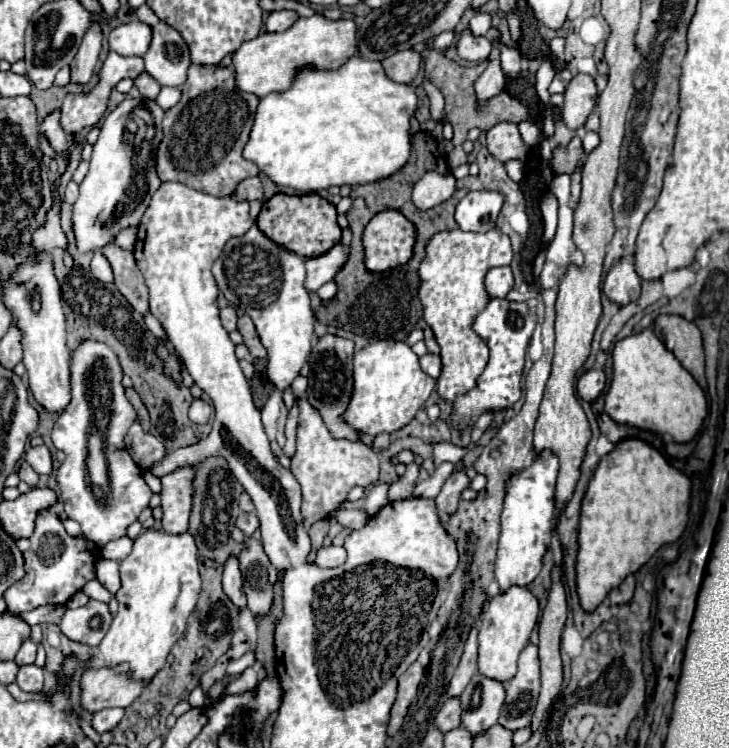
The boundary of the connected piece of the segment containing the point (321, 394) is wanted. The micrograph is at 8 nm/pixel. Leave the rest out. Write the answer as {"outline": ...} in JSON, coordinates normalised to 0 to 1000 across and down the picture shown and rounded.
{"outline":[[[447,447],[444,452],[439,452],[425,471],[425,500],[422,500],[422,524],[417,524],[414,529],[439,551],[447,572],[453,575],[453,580],[458,586],[477,586],[477,588],[491,588],[494,578],[480,570],[472,561],[472,551],[480,540],[483,532],[483,521],[486,521],[486,505],[483,505],[483,479],[486,479],[486,457],[458,449],[458,447]]]}

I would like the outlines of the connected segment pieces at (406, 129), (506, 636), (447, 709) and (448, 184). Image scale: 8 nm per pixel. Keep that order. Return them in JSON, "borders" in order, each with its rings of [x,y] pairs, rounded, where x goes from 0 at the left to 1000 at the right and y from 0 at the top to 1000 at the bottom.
{"borders":[[[[486,75],[464,94],[414,91],[392,123],[373,123],[357,134],[335,209],[351,217],[357,230],[370,235],[379,246],[406,251],[417,259],[439,257],[453,249],[519,243],[557,222],[565,198],[562,158],[571,144],[571,118],[535,107],[521,83]]],[[[700,783],[694,791],[669,802],[656,832],[656,898],[689,912],[697,912],[708,901],[713,872],[727,856],[727,845],[738,832],[738,802],[719,783]]],[[[615,933],[609,939],[609,944],[604,947],[604,952],[595,960],[595,968],[606,976],[623,976],[634,968],[634,944],[631,944],[631,933]]],[[[584,230],[579,241],[568,249],[565,267],[573,278],[587,281],[590,278],[590,262],[620,262],[626,254],[623,235],[604,235],[601,230]]]]}

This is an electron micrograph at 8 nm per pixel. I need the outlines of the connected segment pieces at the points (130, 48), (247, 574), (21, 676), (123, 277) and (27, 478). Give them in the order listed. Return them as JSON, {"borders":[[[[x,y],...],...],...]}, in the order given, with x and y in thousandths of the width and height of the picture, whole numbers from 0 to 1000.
{"borders":[[[[178,29],[156,37],[148,48],[151,67],[167,75],[198,75],[209,56],[209,37],[198,29]]],[[[337,719],[337,733],[329,738],[326,749],[335,773],[335,794],[340,799],[337,810],[348,824],[365,824],[376,807],[381,765],[362,741],[359,727],[348,719]]],[[[49,888],[27,890],[25,904],[22,904],[22,914],[33,925],[55,925],[58,914],[60,914],[60,898],[58,898],[58,893],[49,890]]],[[[148,326],[140,332],[140,340],[148,345],[154,361],[156,361],[156,380],[167,390],[167,396],[181,406],[181,412],[192,420],[200,422],[206,417],[203,406],[203,385],[195,374],[195,366],[189,364],[187,348],[181,337],[173,337],[167,332],[159,332]]],[[[30,615],[27,618],[27,628],[25,628],[25,636],[27,636],[27,642],[33,642],[41,652],[47,652],[49,647],[52,647],[52,634],[41,626],[41,620],[36,618],[36,615]]]]}

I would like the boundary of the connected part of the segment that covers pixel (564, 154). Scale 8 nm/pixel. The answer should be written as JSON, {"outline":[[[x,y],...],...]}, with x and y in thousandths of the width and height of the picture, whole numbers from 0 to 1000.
{"outline":[[[785,184],[779,190],[776,198],[765,195],[757,203],[757,227],[760,233],[787,233],[790,225],[796,225],[804,214],[804,203],[798,198],[798,187],[796,184]]]}

